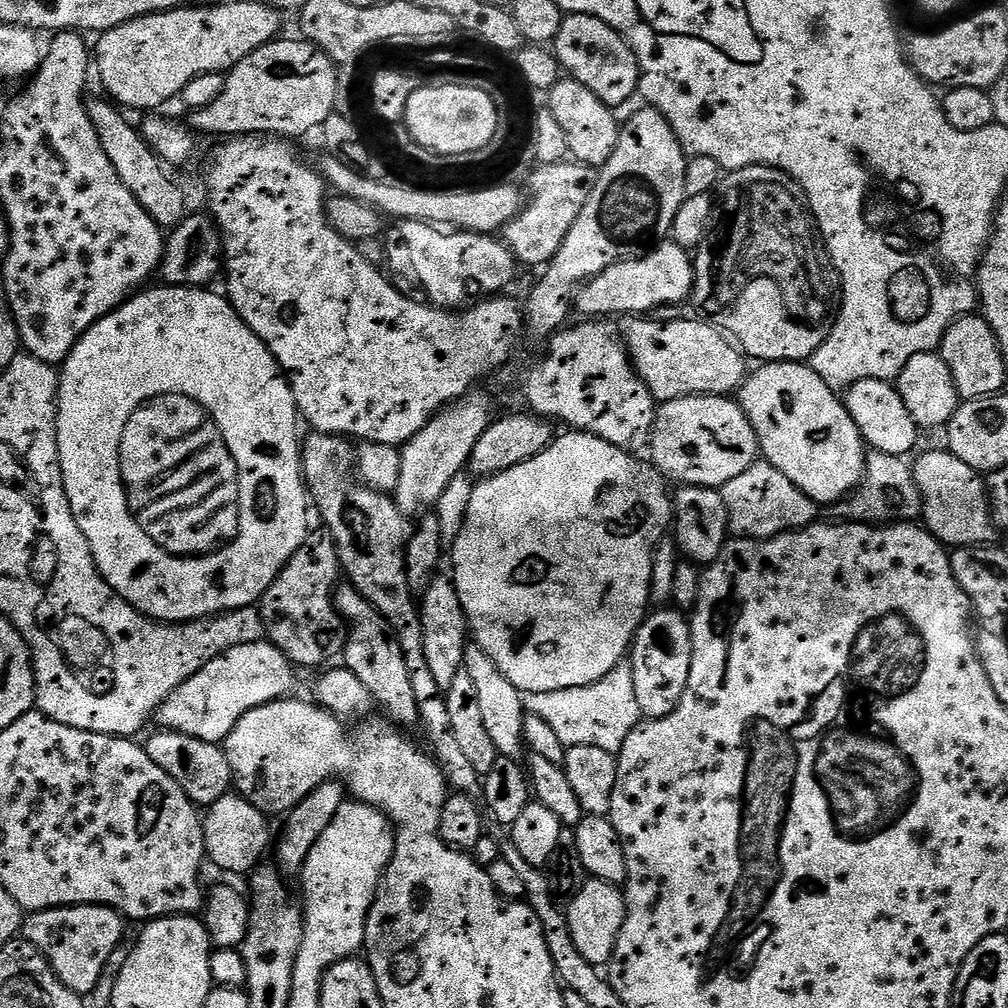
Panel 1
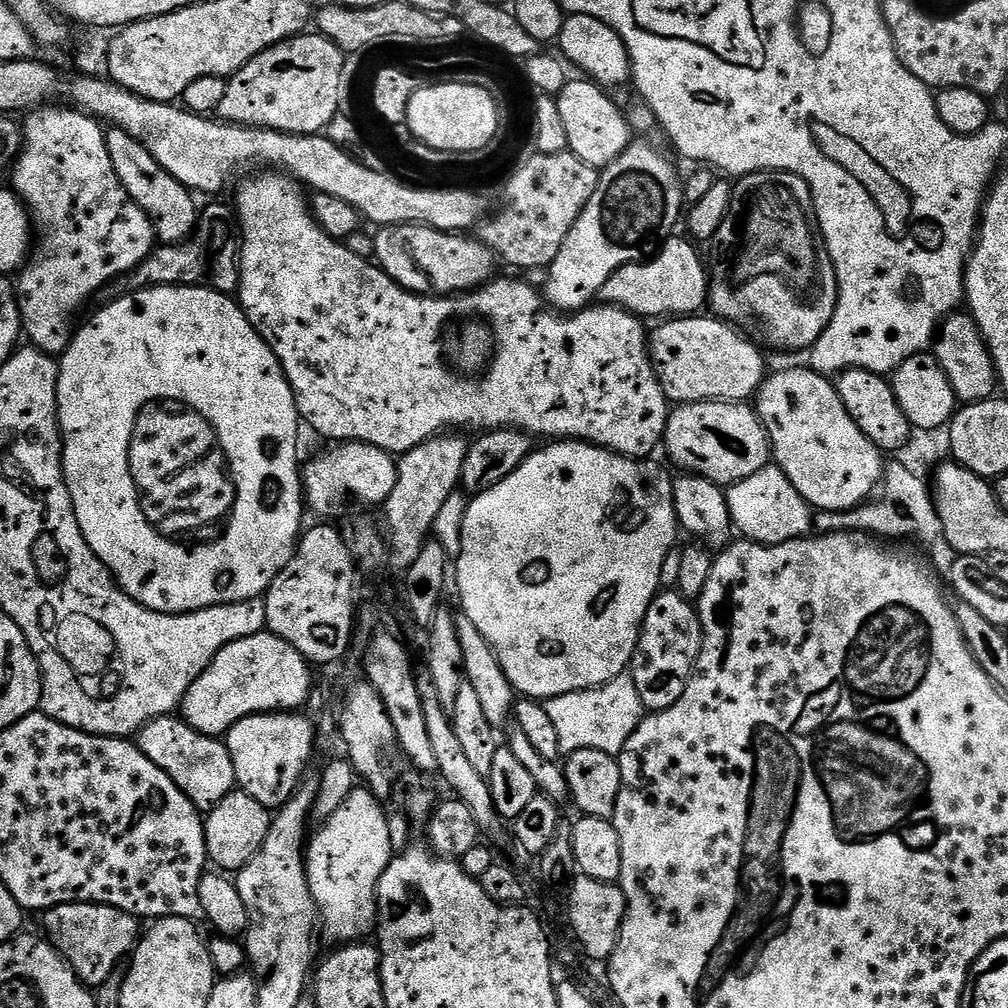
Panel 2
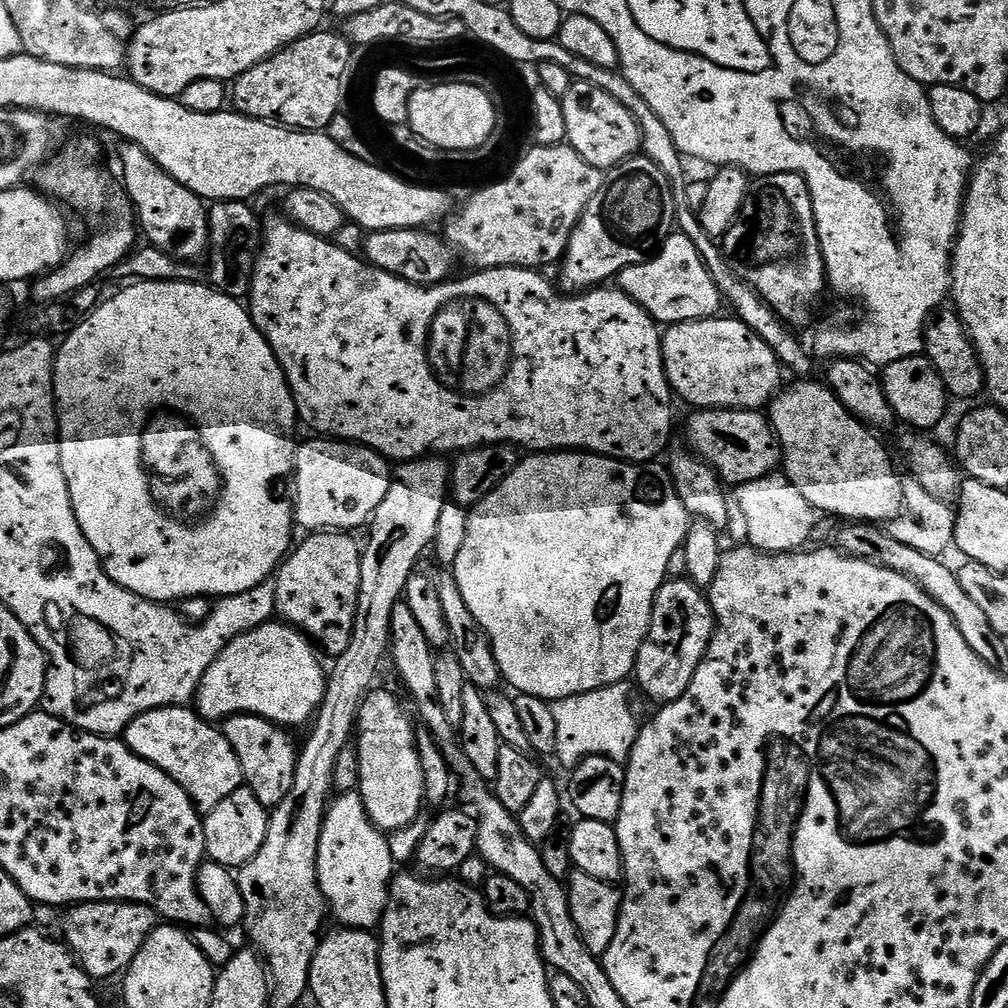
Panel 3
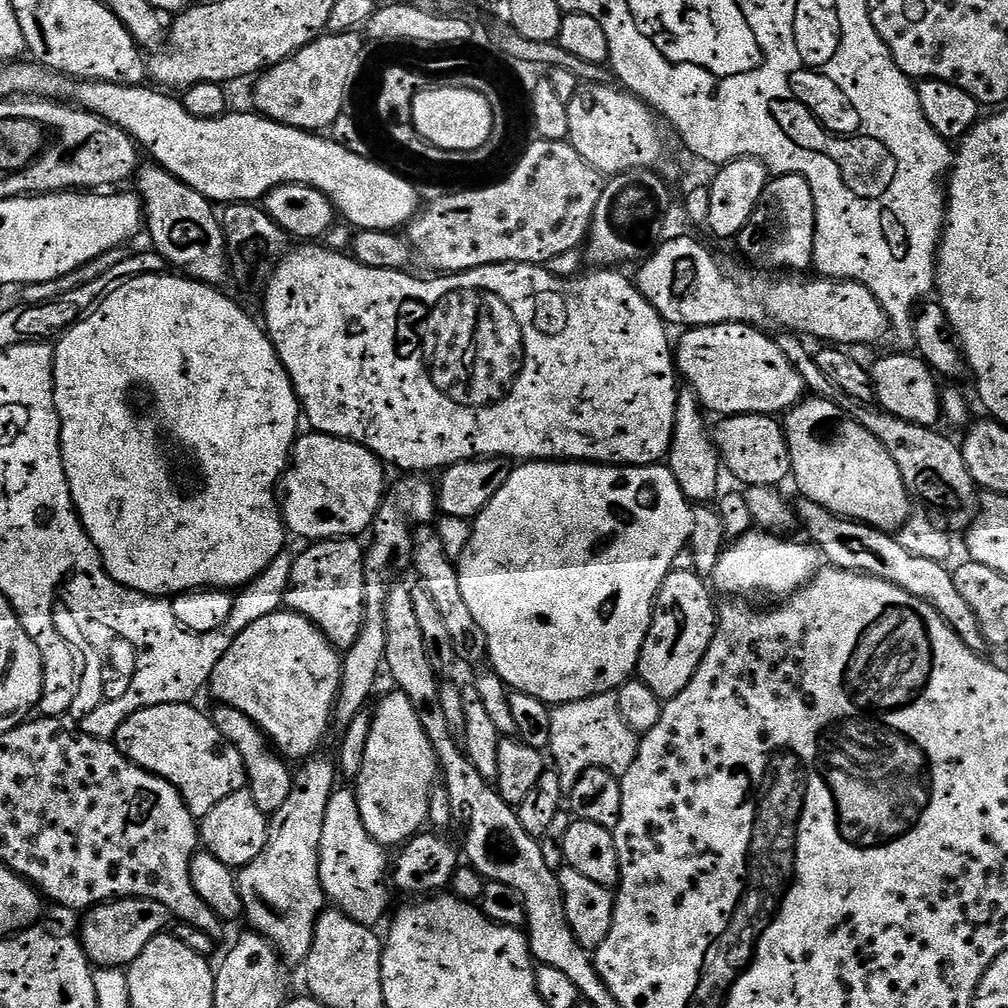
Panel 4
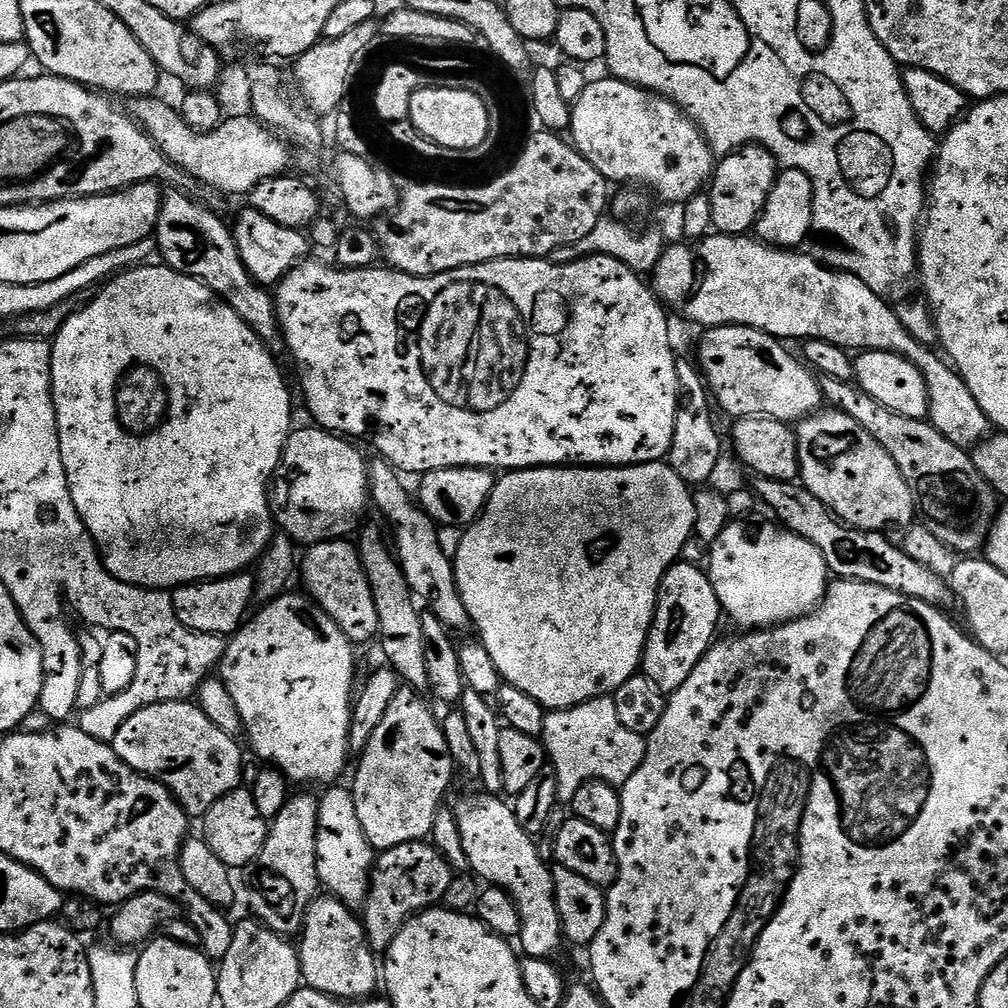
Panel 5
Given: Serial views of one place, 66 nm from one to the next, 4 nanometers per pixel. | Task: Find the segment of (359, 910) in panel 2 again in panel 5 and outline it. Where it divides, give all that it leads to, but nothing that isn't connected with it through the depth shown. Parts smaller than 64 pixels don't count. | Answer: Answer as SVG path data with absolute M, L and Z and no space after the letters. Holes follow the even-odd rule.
M332 786L325 796L319 797L320 825L316 831L316 865L320 875L321 885L336 899L344 901L349 906L360 906L368 899L368 890L372 879L374 849L362 830L362 822L358 822L358 806L354 806L351 787Z

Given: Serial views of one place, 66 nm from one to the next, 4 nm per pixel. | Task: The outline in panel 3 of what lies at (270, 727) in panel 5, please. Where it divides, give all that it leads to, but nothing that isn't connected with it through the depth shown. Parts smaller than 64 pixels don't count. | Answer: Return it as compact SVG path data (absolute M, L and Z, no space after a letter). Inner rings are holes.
M269 622L234 638L218 658L206 670L200 688L194 697L195 711L209 722L223 722L229 716L258 716L271 724L279 724L285 730L300 728L309 723L320 709L324 691L328 685L326 668L320 665L317 649L298 628L283 622Z

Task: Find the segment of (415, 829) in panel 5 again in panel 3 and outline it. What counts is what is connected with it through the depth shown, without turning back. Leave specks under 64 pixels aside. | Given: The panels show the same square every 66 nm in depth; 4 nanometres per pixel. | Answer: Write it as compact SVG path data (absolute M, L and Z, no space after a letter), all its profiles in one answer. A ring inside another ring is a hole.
M377 687L368 693L368 697L362 702L360 713L356 718L356 730L354 733L354 747L360 763L360 782L358 791L364 800L368 811L368 817L373 824L385 834L393 834L399 828L408 828L416 820L420 807L425 807L424 775L422 774L422 762L416 749L417 729L412 728L413 717L404 713L398 697L387 692L386 689Z

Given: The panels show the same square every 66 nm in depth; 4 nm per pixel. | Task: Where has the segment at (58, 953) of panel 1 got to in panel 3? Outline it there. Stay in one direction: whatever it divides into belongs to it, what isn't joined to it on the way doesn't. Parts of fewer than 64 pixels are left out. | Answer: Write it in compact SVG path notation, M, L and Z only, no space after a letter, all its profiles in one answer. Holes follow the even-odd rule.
M101 900L94 904L78 904L71 909L64 924L68 948L85 974L94 982L119 977L134 962L146 938L158 926L158 914L149 904L115 904Z

